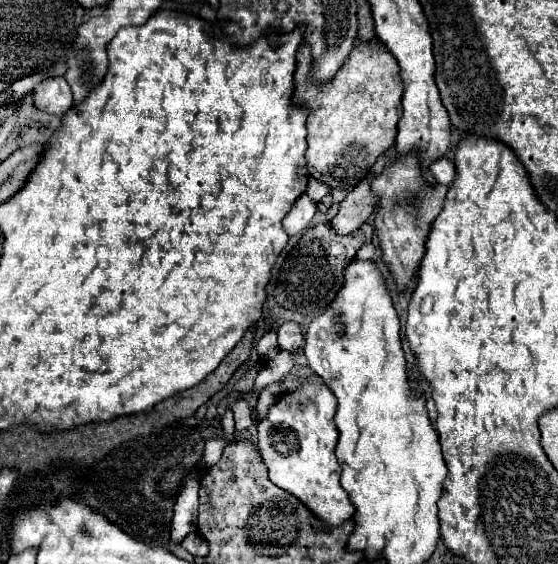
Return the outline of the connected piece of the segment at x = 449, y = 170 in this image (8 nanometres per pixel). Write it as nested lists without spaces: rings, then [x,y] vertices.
[[[447,158],[437,160],[437,162],[431,166],[431,170],[433,170],[433,176],[437,178],[439,184],[451,184],[453,178],[455,178],[455,164],[449,162]]]

